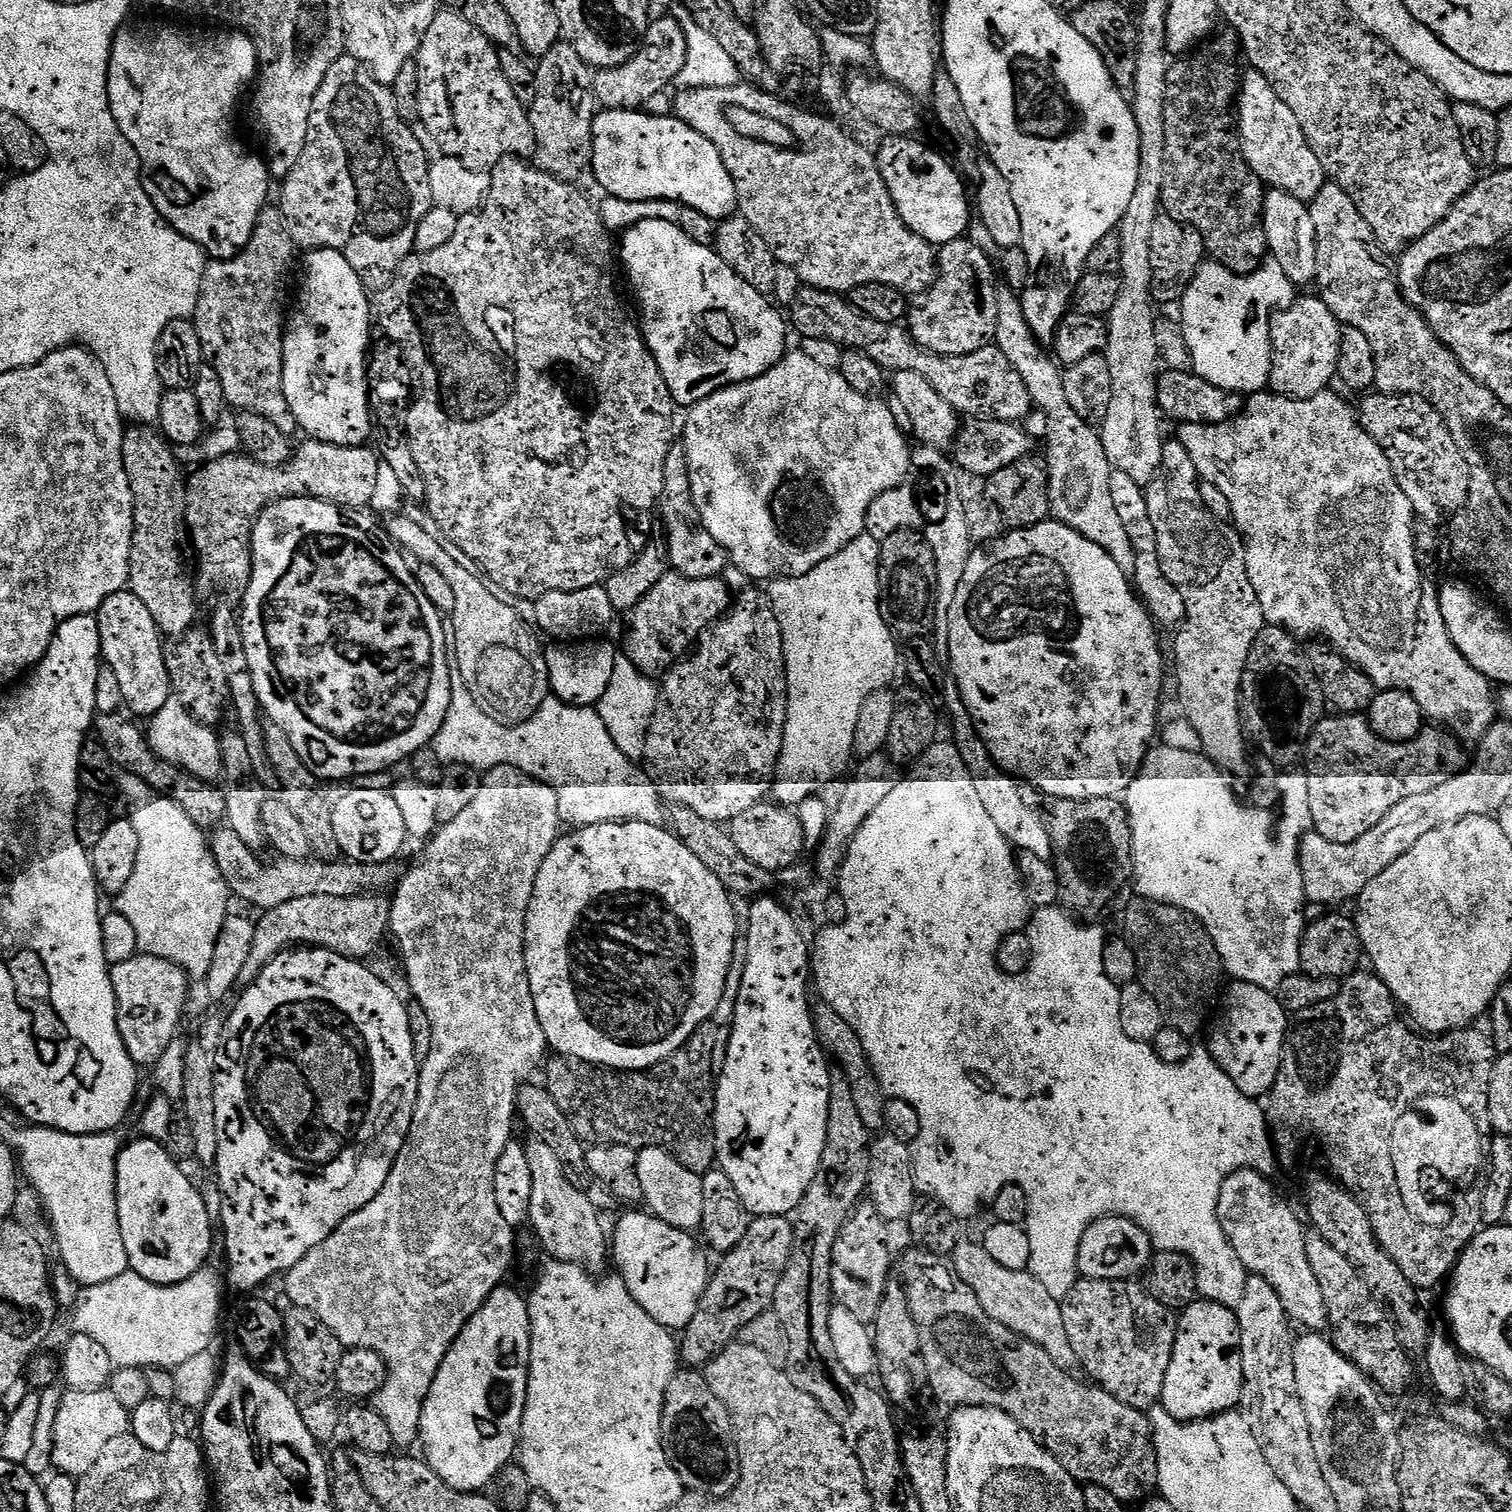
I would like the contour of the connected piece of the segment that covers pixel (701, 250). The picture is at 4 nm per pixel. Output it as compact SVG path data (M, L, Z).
M660 220L640 221L630 228L626 228L622 235L620 244L618 240L618 260L624 263L624 272L628 275L628 280L632 283L632 288L636 291L636 300L640 303L640 320L639 327L642 329L642 335L645 345L656 362L656 369L660 371L660 378L663 387L672 395L672 400L676 404L685 404L691 406L699 404L707 396L714 395L721 388L729 388L732 384L745 384L748 380L758 378L762 373L768 372L786 355L784 349L784 324L780 321L780 316L771 308L770 305L764 304L764 300L759 296L757 289L751 283L745 282L736 275L731 264L727 264L723 255L715 247L698 245L686 236L678 224Z

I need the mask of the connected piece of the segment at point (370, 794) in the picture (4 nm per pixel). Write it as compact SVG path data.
M353 786L347 790L345 796L337 795L332 805L334 838L341 853L355 864L386 864L395 861L409 834L391 791L362 790Z

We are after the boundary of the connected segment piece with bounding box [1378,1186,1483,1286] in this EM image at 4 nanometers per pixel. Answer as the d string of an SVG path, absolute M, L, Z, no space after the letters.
M1478 1186L1457 1191L1452 1221L1440 1228L1426 1226L1413 1219L1408 1224L1404 1224L1404 1220L1392 1220L1392 1228L1380 1228L1378 1241L1381 1250L1396 1263L1411 1284L1423 1286L1436 1284L1440 1279L1443 1281L1455 1267L1468 1241L1481 1231L1482 1198L1482 1188Z

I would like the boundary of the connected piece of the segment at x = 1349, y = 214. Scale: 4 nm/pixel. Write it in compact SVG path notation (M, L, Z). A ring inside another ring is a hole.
M1325 183L1324 189L1311 201L1310 211L1314 222L1314 234L1316 235L1316 263L1314 272L1326 272L1330 270L1330 264L1342 266L1342 278L1344 286L1330 288L1326 286L1328 280L1332 280L1334 274L1314 274L1315 283L1318 285L1319 299L1335 314L1345 329L1360 332L1366 338L1366 342L1372 348L1372 358L1376 363L1375 391L1389 396L1410 396L1422 402L1422 394L1432 395L1432 388L1438 384L1436 376L1450 376L1456 357L1452 351L1436 339L1432 329L1429 328L1423 316L1404 299L1399 287L1397 277L1388 264L1380 260L1374 262L1369 259L1364 246L1356 240L1361 238L1364 232L1365 222L1356 213L1356 207L1351 198L1334 183ZM1372 276L1391 276L1389 280L1374 280Z

